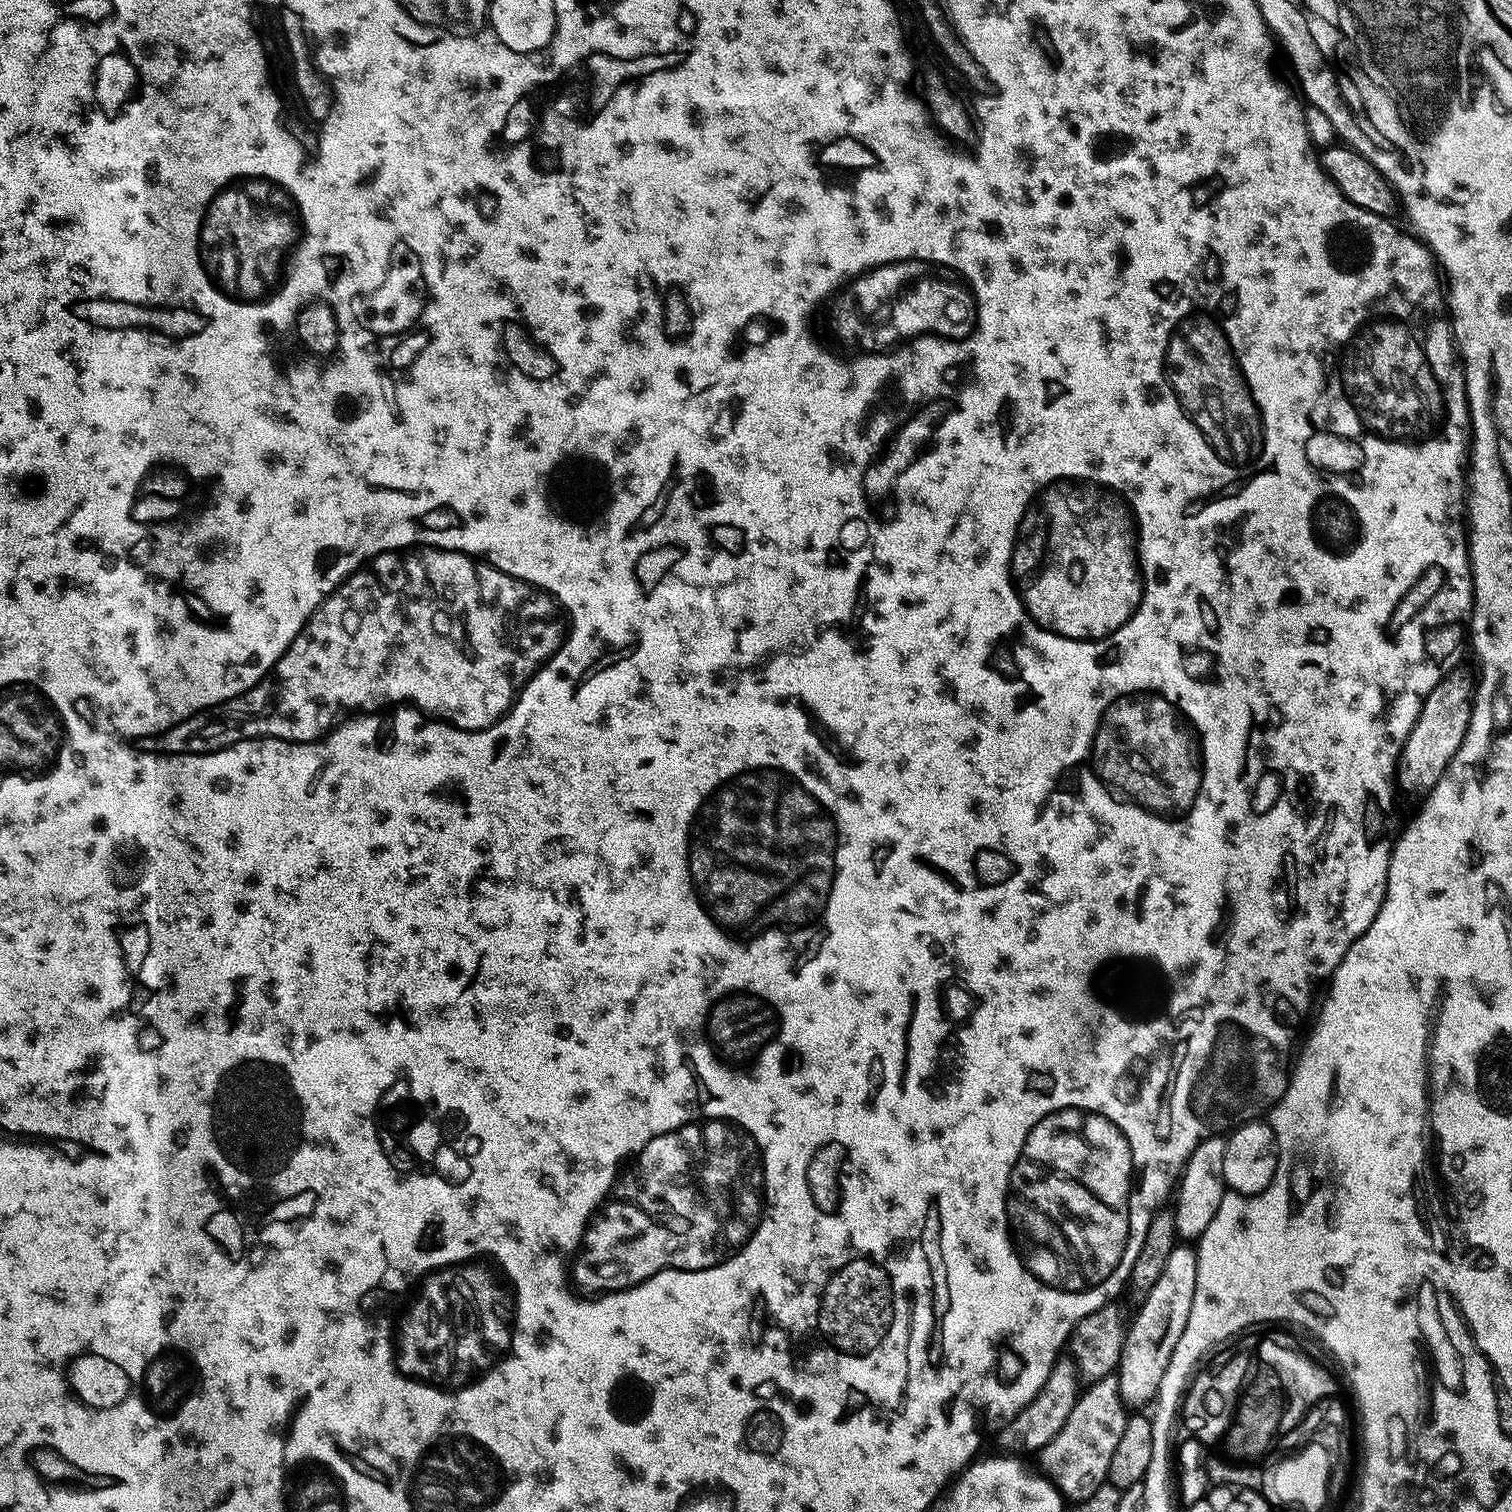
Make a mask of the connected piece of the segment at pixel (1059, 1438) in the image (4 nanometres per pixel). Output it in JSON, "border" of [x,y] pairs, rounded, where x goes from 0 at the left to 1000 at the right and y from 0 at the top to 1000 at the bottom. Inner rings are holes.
{"border":[[[737,909],[719,916],[712,923],[710,933],[708,933],[708,938],[705,938],[705,943],[688,958],[687,973],[694,979],[700,980],[702,987],[706,988],[709,984],[710,993],[721,991],[721,988],[732,979],[734,964],[739,956],[739,951],[742,951],[742,946],[745,946],[746,937]]]}

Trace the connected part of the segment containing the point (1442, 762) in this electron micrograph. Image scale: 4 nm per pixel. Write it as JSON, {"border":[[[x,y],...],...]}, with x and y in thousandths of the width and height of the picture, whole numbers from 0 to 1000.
{"border":[[[964,440],[960,444],[956,444],[955,448],[946,456],[946,459],[942,461],[942,466],[939,470],[939,474],[935,478],[935,483],[929,491],[925,506],[925,517],[933,524],[939,524],[944,525],[947,523],[947,521],[954,515],[956,507],[964,499],[964,493],[967,493],[967,488],[970,488],[970,483],[972,480],[972,472],[974,472],[974,464],[975,462],[975,447],[968,442],[968,440]]]}

